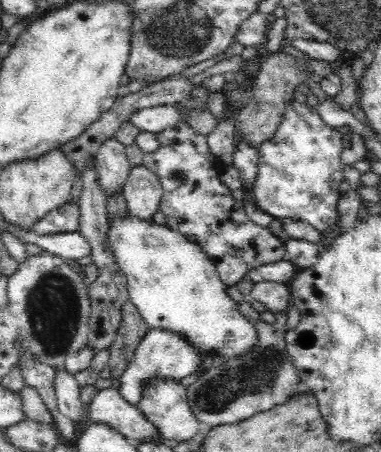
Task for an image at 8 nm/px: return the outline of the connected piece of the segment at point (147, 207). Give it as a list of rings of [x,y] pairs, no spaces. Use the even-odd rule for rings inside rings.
[[[144,165],[132,167],[122,188],[128,212],[132,216],[150,220],[160,209],[162,185],[159,178]]]

